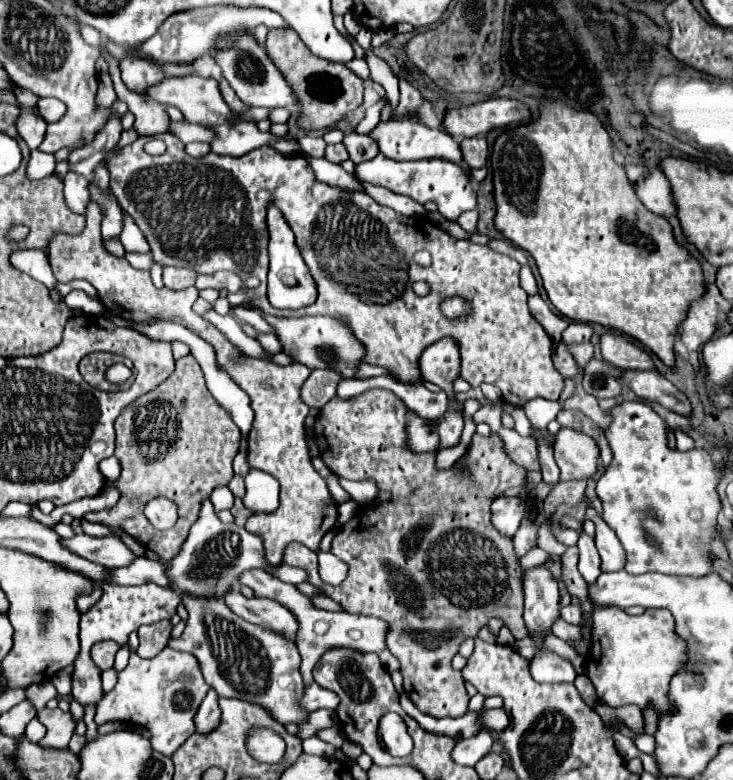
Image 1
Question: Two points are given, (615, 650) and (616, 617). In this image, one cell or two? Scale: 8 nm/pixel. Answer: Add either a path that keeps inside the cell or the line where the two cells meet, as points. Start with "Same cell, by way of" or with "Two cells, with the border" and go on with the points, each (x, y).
Same cell, by way of (616, 634)

